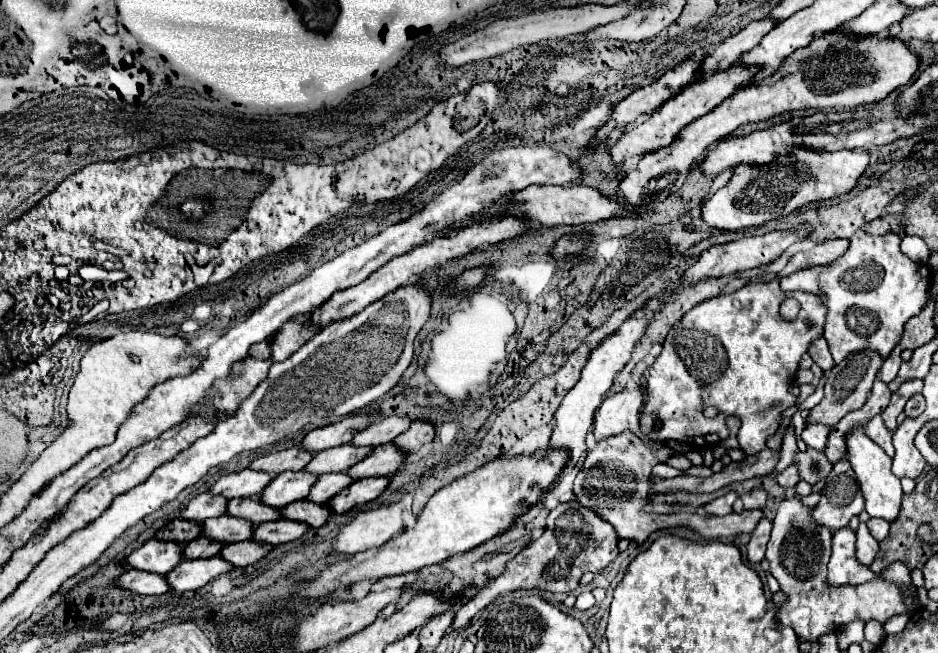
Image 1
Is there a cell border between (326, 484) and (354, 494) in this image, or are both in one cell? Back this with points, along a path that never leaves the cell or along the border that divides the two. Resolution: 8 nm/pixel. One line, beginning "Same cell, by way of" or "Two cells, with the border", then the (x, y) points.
Two cells, with the border (326, 504), (333, 497), (335, 497), (337, 493), (340, 493), (343, 489), (345, 489), (345, 487), (351, 485), (351, 483), (353, 483), (354, 480)

